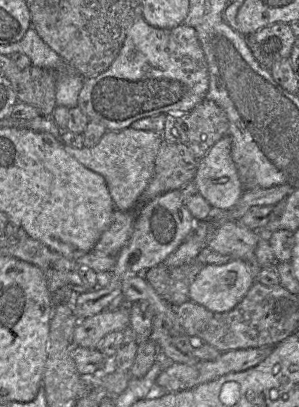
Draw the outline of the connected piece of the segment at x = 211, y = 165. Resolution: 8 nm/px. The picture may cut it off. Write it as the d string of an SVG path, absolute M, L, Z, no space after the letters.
M224 135L199 160L193 183L214 211L226 211L238 202L244 190L232 158L229 135Z

